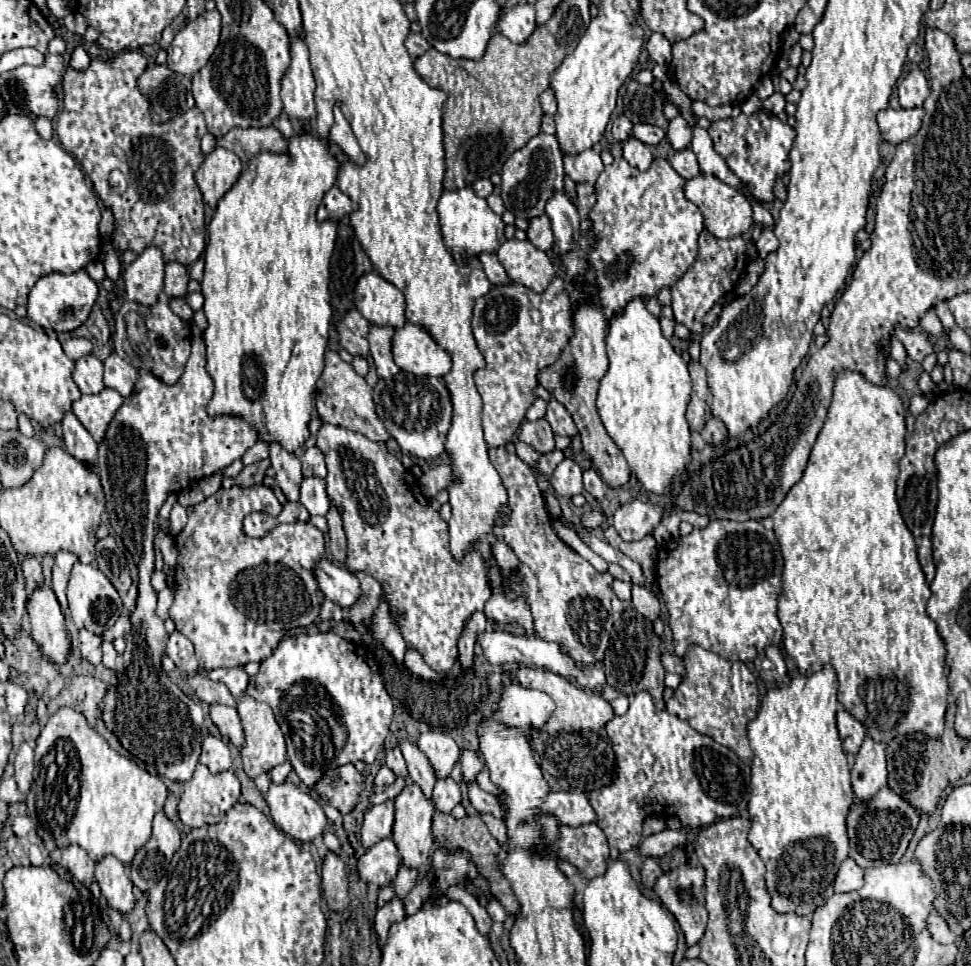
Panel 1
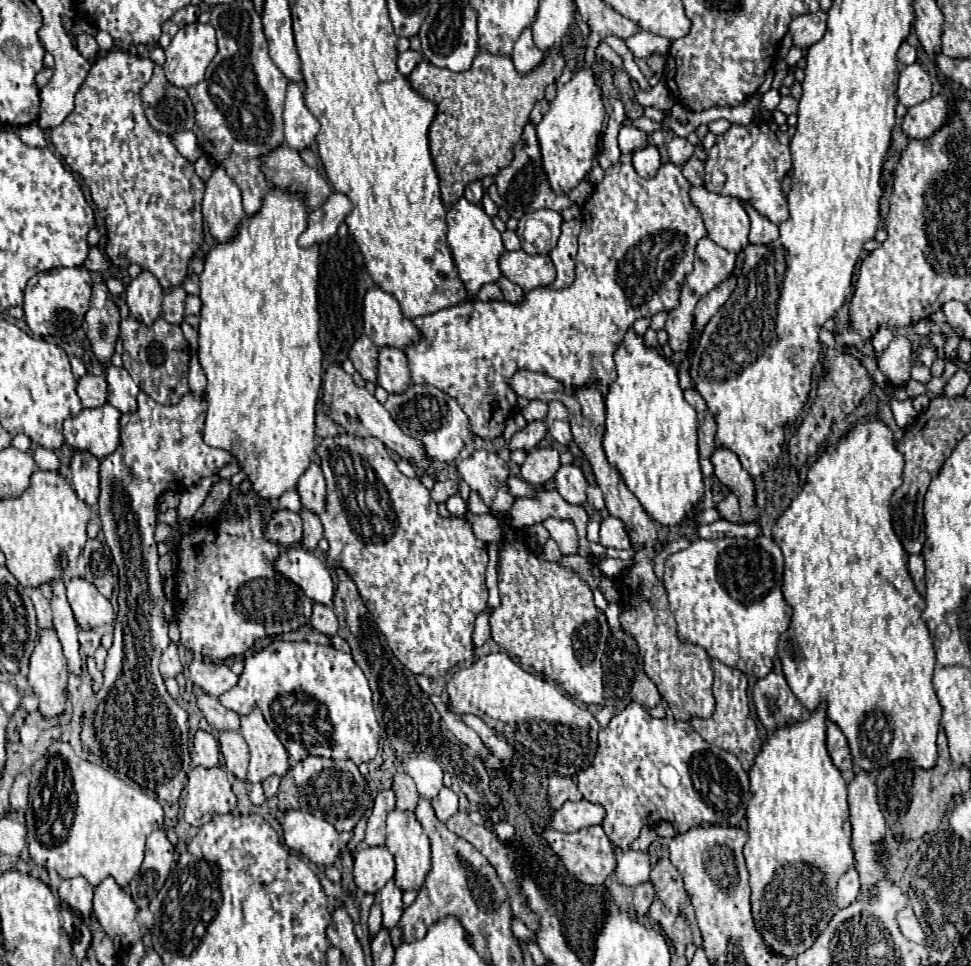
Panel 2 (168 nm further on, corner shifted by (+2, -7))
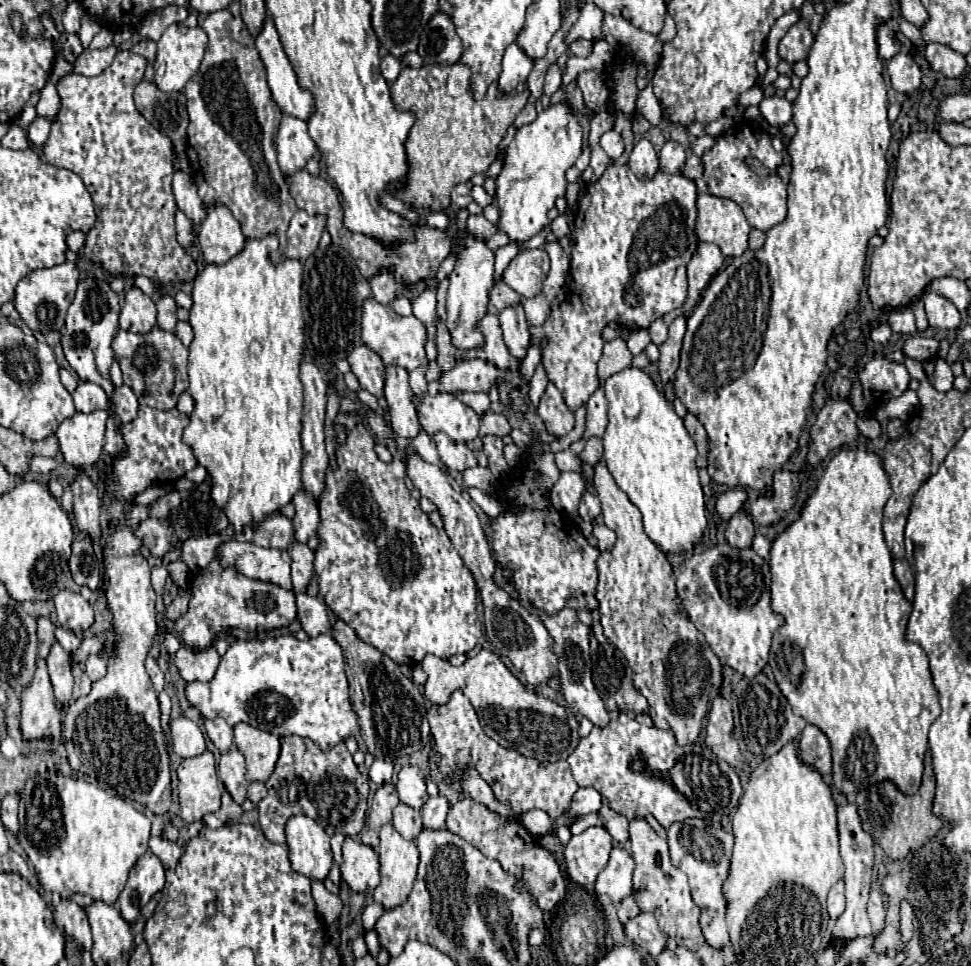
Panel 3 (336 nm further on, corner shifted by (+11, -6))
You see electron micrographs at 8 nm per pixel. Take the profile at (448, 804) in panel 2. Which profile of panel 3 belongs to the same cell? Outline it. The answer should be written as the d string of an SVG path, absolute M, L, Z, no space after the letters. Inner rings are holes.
M436 796L436 798L428 798L428 802L422 806L420 814L424 820L424 828L430 830L444 830L446 828L446 816L448 816L448 800L444 796Z

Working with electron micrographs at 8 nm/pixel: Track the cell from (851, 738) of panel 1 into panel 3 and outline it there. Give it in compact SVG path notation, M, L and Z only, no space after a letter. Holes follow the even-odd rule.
M806 726L798 740L798 758L818 770L822 776L830 776L832 758L830 758L830 742L826 734L816 726Z

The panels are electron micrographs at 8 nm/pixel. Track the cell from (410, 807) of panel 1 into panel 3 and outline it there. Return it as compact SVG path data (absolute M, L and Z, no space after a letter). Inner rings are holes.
M386 824L380 830L378 854L380 854L380 878L382 880L380 880L378 888L374 888L372 896L374 896L374 902L382 904L386 910L392 910L392 908L404 904L408 894L410 894L410 890L412 890L414 878L416 878L416 868L418 868L418 848L416 848L414 840L402 838L394 830L392 824Z

